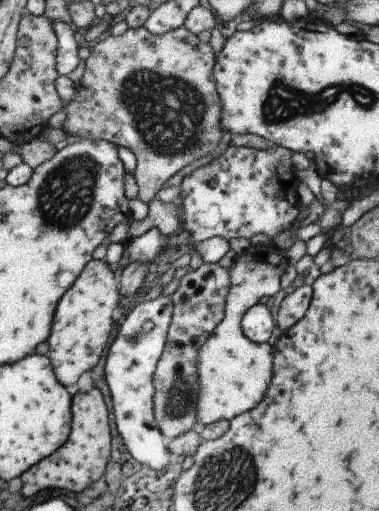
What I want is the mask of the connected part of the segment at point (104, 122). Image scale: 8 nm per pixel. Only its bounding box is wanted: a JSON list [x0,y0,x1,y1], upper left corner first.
[61,26,225,203]

